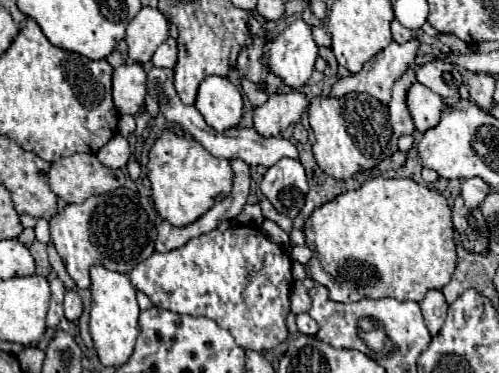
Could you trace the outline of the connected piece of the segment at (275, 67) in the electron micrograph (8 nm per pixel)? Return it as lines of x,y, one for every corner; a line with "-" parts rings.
296,19
272,43
268,43
270,69
294,89
310,79
316,57
318,45
314,43
310,25
304,19

